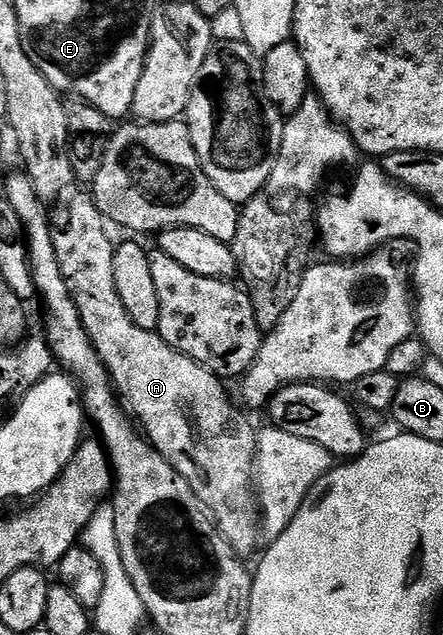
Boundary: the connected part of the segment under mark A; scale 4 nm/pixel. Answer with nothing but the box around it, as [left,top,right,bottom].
[52,197,260,556]

